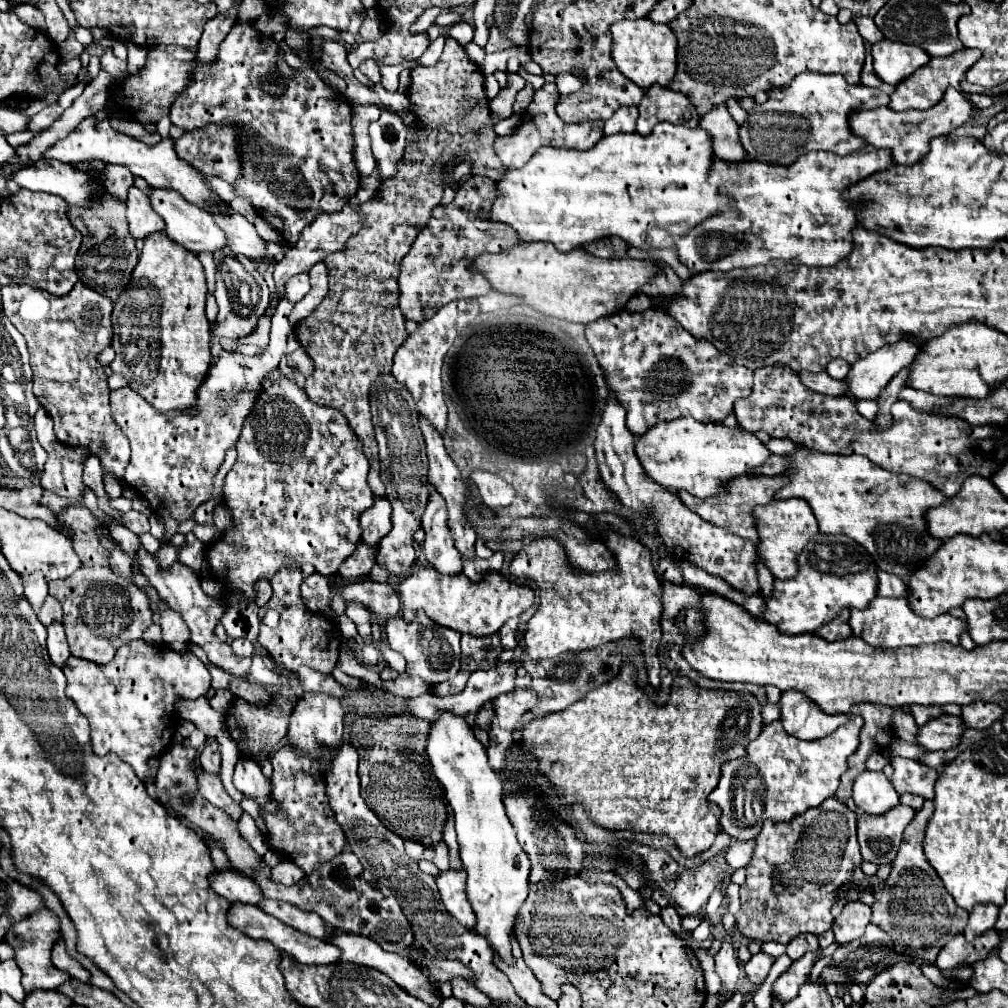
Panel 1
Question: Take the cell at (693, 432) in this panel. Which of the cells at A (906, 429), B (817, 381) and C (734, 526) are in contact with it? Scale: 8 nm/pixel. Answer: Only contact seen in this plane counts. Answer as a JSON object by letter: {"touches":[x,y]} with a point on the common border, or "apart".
{"A":{"touches":[744,428]},"B":"apart","C":{"touches":[711,495]}}

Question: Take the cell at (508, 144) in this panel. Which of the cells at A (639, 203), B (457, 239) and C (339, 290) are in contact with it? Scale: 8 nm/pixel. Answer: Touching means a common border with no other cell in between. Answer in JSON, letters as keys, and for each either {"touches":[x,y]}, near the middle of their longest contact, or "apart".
{"A":{"touches":[554,147]},"B":"apart","C":{"touches":[495,155]}}

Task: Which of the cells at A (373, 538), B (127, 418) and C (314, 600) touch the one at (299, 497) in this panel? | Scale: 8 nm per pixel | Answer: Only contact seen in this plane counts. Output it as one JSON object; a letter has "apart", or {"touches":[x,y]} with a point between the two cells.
{"A":{"touches":[361,515]},"B":{"touches":[253,405]},"C":{"touches":[323,575]}}

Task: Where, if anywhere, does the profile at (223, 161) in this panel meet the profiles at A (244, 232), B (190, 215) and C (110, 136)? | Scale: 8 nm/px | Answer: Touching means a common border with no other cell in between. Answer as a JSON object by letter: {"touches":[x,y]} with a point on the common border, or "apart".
{"A":"apart","B":"apart","C":{"touches":[183,159]}}

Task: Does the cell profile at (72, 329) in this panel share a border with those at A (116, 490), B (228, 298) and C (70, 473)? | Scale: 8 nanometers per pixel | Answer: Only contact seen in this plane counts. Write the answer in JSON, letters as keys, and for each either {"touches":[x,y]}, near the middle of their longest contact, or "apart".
{"A":{"touches":[114,474]},"B":"apart","C":{"touches":[57,437]}}

